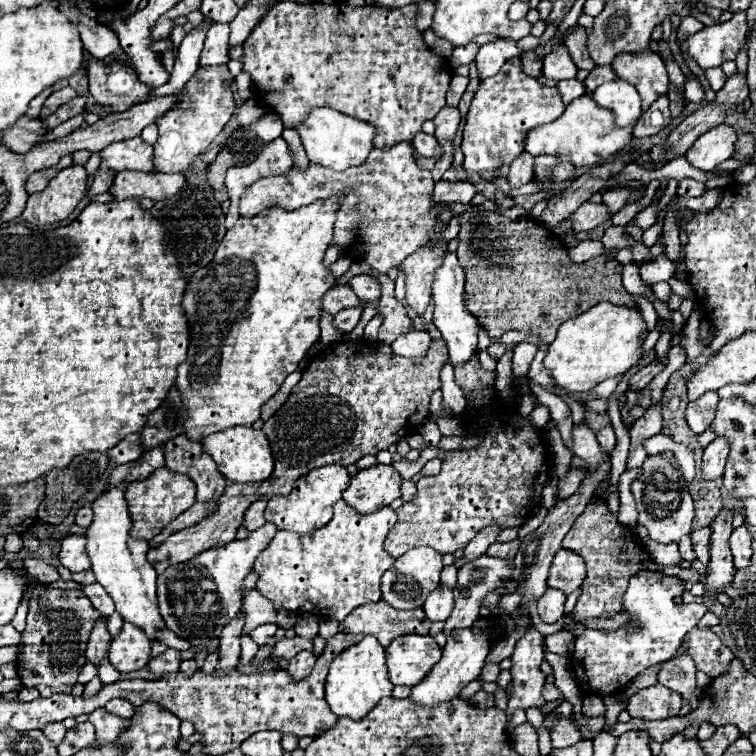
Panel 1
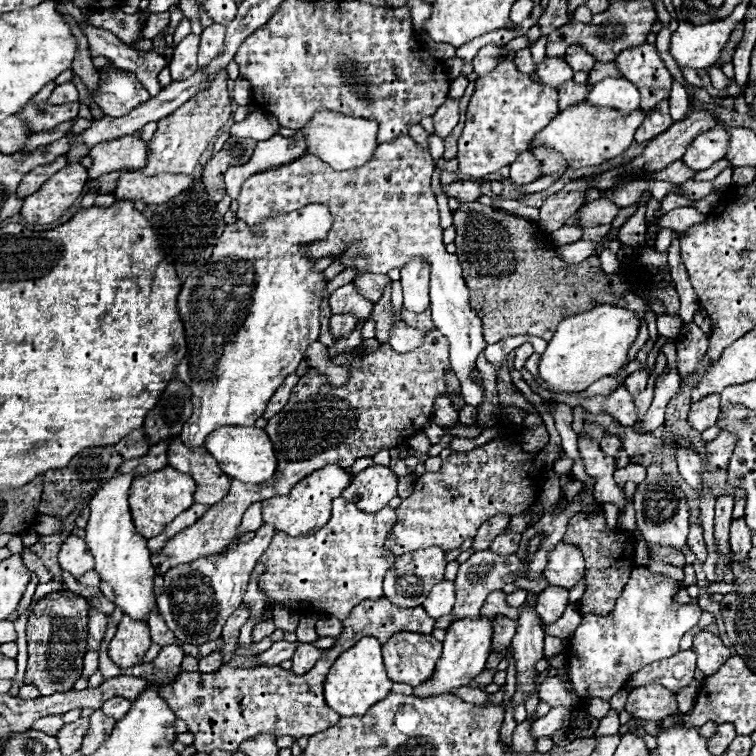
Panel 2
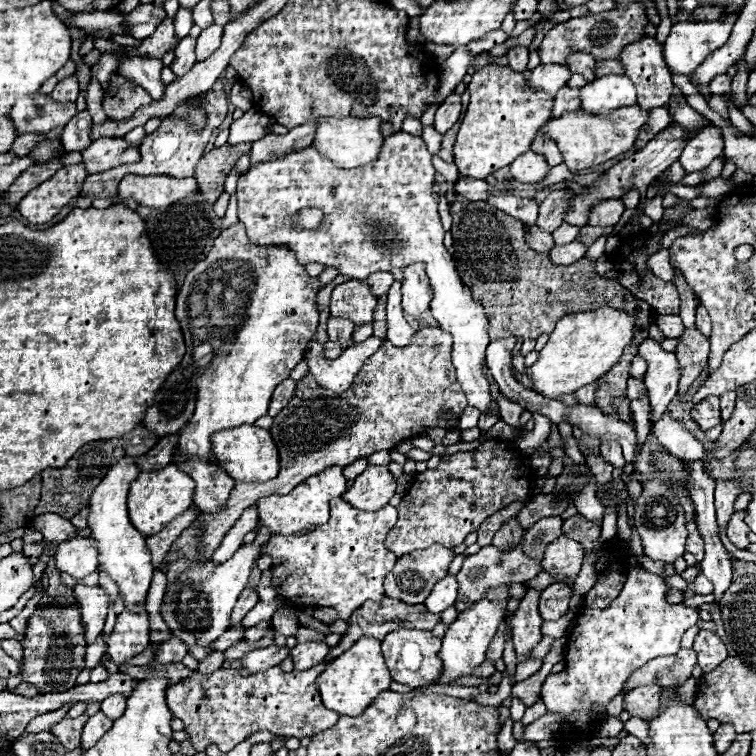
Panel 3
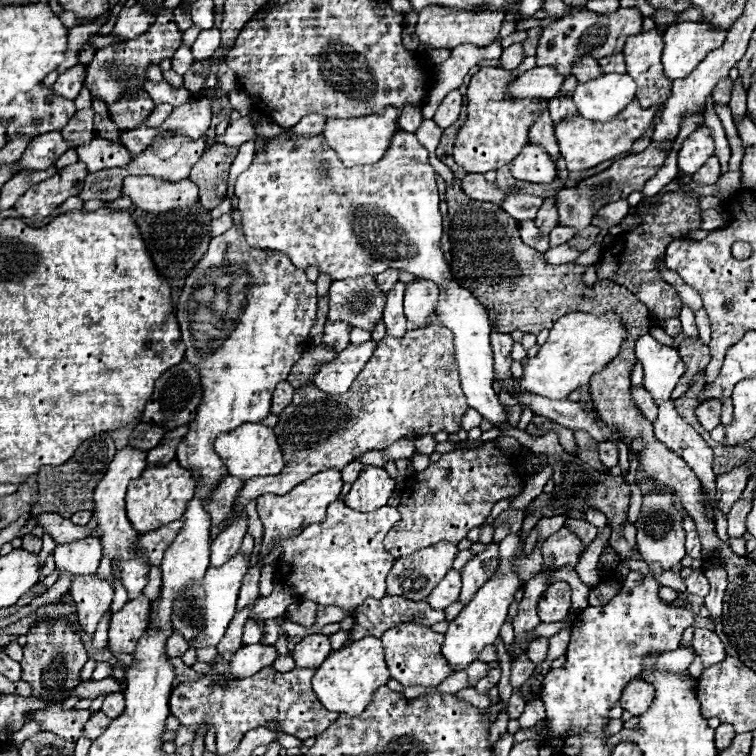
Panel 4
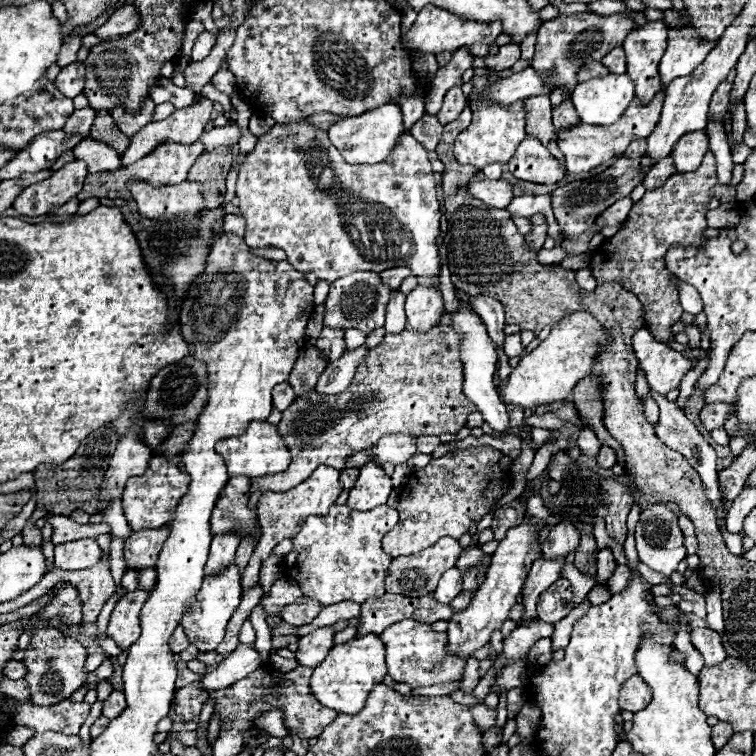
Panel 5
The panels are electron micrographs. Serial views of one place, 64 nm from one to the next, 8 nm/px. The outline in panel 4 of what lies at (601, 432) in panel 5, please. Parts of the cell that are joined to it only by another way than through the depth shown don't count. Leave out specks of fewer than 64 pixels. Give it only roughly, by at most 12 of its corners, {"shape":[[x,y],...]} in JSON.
{"shape":[[616,442],[619,450],[619,467],[625,477],[630,468],[629,449]]}

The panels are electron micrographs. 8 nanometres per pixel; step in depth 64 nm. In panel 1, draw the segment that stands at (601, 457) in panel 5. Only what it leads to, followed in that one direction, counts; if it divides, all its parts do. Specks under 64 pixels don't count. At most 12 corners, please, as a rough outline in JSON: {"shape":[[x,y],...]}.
{"shape":[[612,426],[602,428],[596,438],[600,446],[614,446],[616,434]]}

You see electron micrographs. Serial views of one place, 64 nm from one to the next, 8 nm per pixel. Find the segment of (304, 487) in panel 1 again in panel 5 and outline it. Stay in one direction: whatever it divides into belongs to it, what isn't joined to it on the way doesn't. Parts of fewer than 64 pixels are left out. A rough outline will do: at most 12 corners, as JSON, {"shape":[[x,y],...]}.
{"shape":[[322,466],[306,482],[258,500],[260,542],[242,572],[244,592],[276,544],[308,516],[324,516],[342,492],[340,470]]}

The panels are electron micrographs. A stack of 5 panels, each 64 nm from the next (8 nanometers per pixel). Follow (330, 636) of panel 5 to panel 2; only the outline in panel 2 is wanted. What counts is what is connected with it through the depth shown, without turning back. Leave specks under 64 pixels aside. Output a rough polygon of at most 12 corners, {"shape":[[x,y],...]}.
{"shape":[[302,644],[294,652],[292,672],[306,674],[322,656],[312,644]]}

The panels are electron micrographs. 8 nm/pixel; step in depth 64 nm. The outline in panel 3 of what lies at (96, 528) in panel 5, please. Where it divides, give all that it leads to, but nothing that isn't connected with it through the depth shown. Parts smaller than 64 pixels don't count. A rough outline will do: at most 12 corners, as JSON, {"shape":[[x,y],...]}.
{"shape":[[36,516],[32,528],[58,544],[76,536],[72,522]]}

